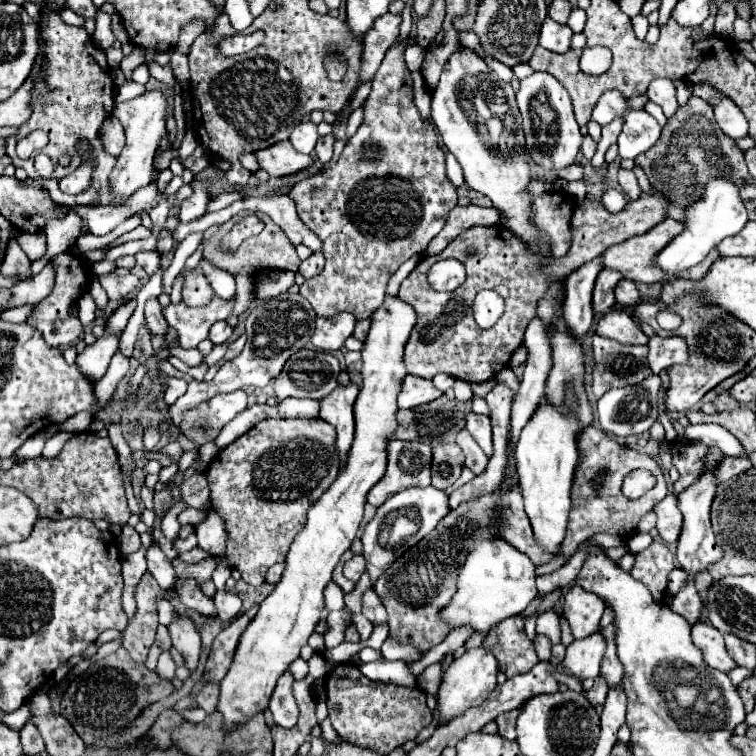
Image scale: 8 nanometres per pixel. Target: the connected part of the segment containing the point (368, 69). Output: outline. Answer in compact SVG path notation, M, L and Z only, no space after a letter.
M384 14L380 16L374 26L366 32L364 36L364 56L362 56L362 70L360 70L360 78L362 82L370 80L380 62L384 60L386 50L396 42L398 34L400 34L400 22L402 16L400 14Z

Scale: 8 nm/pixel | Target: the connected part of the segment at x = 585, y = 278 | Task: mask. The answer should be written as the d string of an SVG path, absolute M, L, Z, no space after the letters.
M598 256L566 278L564 318L576 338L582 338L592 326L592 318L594 318L592 290L596 276L602 272L602 268L604 268L602 256Z

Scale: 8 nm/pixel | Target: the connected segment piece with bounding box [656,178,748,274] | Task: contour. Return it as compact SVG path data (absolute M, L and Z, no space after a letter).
M712 178L702 194L702 200L696 200L692 206L686 208L686 230L666 246L656 258L658 266L664 268L668 274L676 274L682 270L688 270L690 266L700 264L706 254L712 250L712 246L720 244L724 238L738 234L748 218L744 218L744 202L738 196L738 188L726 180L726 178Z

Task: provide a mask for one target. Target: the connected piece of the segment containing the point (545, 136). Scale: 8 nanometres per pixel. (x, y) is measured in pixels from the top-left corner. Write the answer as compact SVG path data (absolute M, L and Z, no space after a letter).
M534 72L532 76L520 80L520 90L516 92L516 102L522 114L522 128L526 134L526 146L530 158L544 170L562 170L574 164L580 152L582 134L572 112L572 100L568 90L550 74Z

